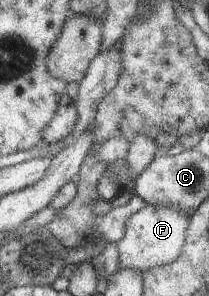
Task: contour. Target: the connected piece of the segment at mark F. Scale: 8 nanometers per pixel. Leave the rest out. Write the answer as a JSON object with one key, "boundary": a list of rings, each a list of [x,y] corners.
{"boundary":[[[147,205],[129,218],[125,238],[117,243],[120,269],[142,273],[175,262],[183,254],[191,215],[164,206]]]}

